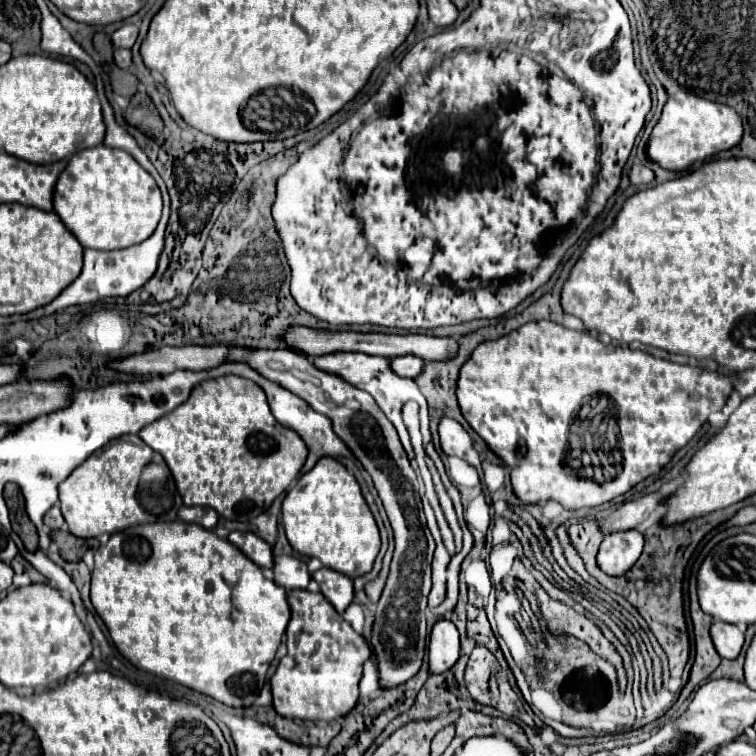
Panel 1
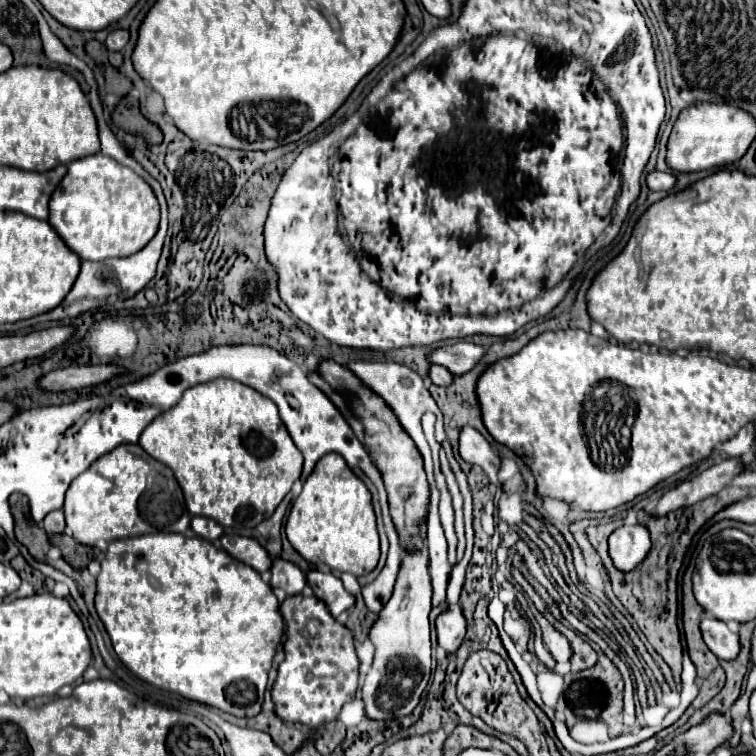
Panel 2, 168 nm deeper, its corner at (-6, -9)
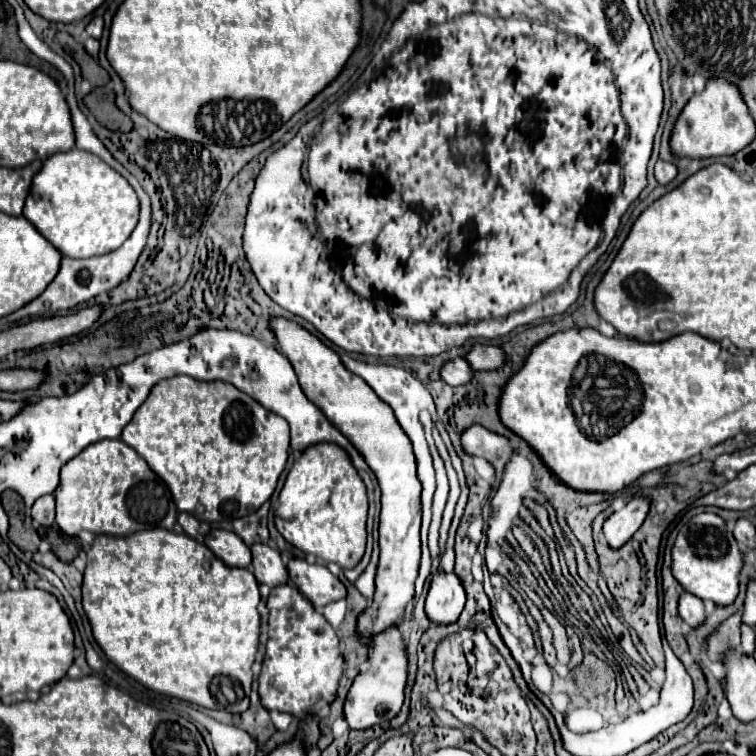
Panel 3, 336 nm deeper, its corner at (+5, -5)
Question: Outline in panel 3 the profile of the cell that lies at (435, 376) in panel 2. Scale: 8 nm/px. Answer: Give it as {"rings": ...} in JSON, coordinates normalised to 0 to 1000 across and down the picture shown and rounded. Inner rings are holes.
{"rings":[[[604,472],[604,475],[594,478],[583,488],[583,499],[594,509],[615,509],[615,507],[620,507],[626,501],[626,493],[628,491],[623,488],[623,483],[618,480],[618,475],[612,475],[612,472]]]}

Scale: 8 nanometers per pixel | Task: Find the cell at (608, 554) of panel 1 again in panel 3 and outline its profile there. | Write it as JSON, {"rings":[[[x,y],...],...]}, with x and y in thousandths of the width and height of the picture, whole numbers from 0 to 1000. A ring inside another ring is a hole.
{"rings":[[[840,657],[821,676],[813,676],[798,692],[803,718],[811,724],[821,724],[832,710],[837,710],[837,705],[848,697],[858,679],[858,665],[858,657]]]}

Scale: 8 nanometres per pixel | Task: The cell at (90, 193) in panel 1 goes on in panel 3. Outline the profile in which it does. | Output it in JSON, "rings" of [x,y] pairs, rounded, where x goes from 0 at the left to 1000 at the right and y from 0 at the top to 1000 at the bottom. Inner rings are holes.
{"rings":[[[104,197],[75,202],[57,213],[54,226],[44,234],[41,253],[30,274],[30,287],[38,290],[46,303],[86,340],[126,340],[152,332],[179,303],[181,284],[184,263],[173,245],[160,231],[155,231],[155,226],[144,224],[136,210],[128,210],[128,205]]]}

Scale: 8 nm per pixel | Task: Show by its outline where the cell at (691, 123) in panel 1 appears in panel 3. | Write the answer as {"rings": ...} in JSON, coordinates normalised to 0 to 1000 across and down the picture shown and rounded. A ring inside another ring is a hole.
{"rings":[[[938,104],[927,123],[919,123],[903,142],[890,179],[888,200],[898,208],[954,208],[972,205],[999,184],[999,160],[975,112],[962,104]]]}

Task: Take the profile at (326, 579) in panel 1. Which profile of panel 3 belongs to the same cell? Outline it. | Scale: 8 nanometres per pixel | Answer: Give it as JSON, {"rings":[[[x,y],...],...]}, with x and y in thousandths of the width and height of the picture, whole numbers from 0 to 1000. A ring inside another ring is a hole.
{"rings":[[[385,739],[380,745],[380,755],[382,750],[385,769],[414,798],[417,806],[425,806],[433,798],[454,792],[459,787],[456,774],[443,761],[438,761],[430,747],[411,747],[403,739]]]}

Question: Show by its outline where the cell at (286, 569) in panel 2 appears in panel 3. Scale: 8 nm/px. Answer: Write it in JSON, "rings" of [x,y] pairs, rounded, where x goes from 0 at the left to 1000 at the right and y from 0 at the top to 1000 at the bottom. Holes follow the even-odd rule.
{"rings":[[[337,718],[337,721],[332,721],[332,734],[335,734],[335,745],[332,745],[335,761],[343,771],[351,771],[356,776],[366,776],[366,774],[380,771],[382,761],[377,755],[369,729],[364,729],[356,721]]]}

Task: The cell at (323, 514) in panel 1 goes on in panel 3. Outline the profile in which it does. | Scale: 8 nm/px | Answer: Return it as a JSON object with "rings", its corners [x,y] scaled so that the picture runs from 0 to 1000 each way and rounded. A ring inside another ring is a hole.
{"rings":[[[419,586],[406,591],[380,626],[377,642],[369,655],[369,671],[364,676],[364,694],[369,705],[393,726],[414,731],[427,742],[443,742],[451,753],[470,750],[483,731],[483,689],[485,689],[485,647],[472,620],[467,618],[456,594],[443,586]]]}

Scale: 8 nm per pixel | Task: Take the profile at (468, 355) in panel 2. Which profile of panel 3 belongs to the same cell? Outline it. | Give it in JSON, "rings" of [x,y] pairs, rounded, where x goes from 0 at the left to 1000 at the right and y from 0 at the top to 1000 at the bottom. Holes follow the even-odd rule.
{"rings":[[[626,456],[626,462],[618,467],[618,475],[620,480],[626,480],[628,491],[649,491],[668,483],[668,464],[657,456]]]}

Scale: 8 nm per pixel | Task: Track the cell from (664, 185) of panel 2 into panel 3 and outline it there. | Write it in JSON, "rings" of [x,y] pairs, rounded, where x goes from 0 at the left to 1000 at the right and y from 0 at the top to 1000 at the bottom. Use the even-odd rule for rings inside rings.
{"rings":[[[869,213],[866,216],[866,237],[872,239],[872,245],[882,245],[885,239],[890,239],[896,231],[896,221],[890,216],[882,213]]]}

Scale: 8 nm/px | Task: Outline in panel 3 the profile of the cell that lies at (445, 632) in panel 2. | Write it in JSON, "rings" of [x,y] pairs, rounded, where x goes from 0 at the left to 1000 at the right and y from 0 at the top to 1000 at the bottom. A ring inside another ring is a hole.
{"rings":[[[575,758],[570,766],[570,776],[562,795],[562,808],[570,824],[602,824],[612,808],[618,790],[610,766],[594,758]]]}

